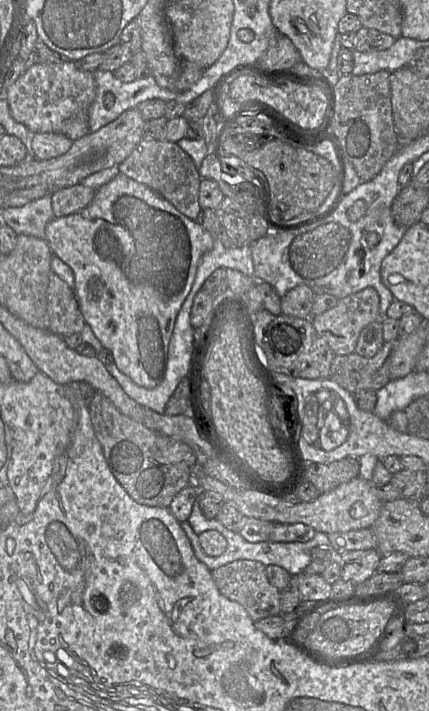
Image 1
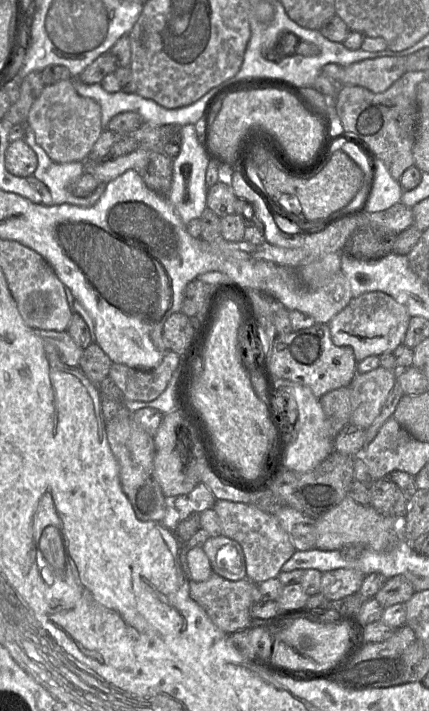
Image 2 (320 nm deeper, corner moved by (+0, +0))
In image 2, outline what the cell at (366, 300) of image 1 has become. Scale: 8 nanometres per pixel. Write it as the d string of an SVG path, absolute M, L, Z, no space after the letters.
M371 291L352 298L328 326L334 344L351 347L359 363L371 355L379 357L385 352L393 353L404 342L411 317L406 306L392 296L381 291Z

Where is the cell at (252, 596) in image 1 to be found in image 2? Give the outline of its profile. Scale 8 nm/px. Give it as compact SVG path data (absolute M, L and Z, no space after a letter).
M212 574L207 580L189 581L190 597L206 612L212 623L226 634L251 628L250 607L255 601L255 586L258 584L244 578L237 581Z

